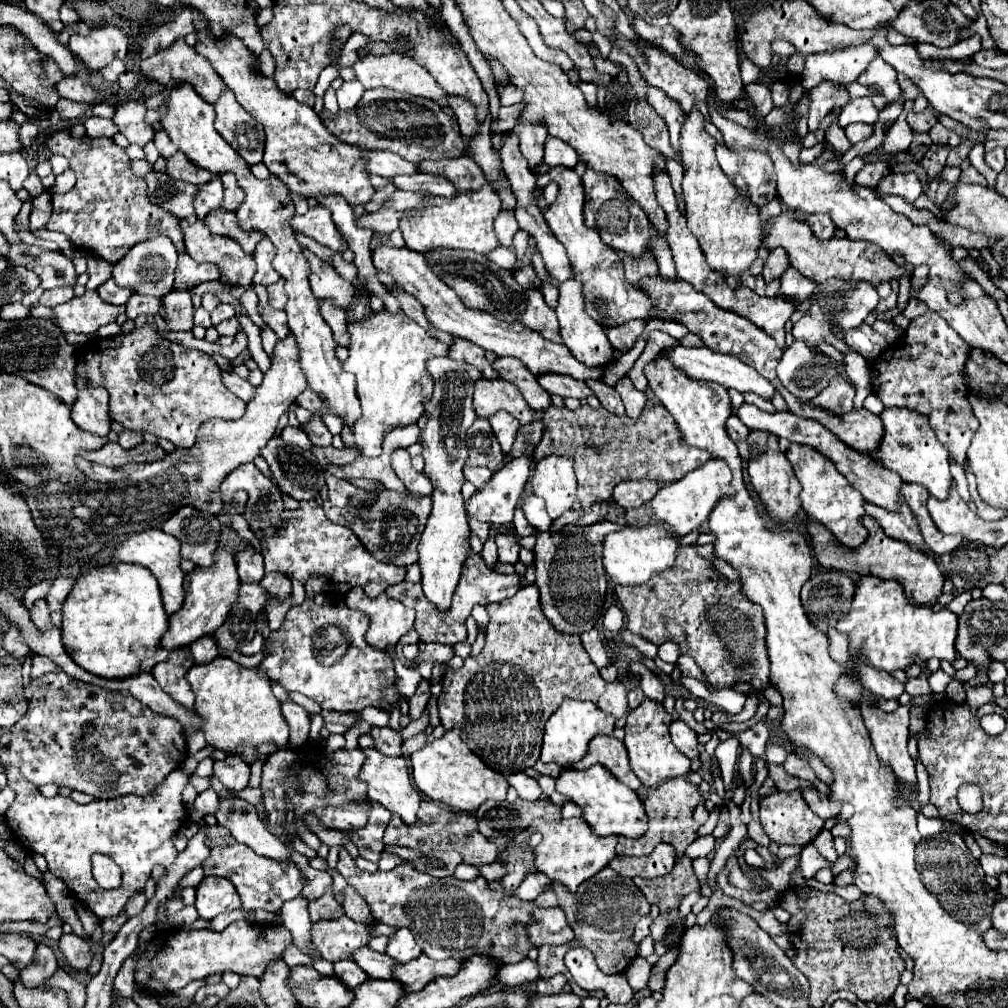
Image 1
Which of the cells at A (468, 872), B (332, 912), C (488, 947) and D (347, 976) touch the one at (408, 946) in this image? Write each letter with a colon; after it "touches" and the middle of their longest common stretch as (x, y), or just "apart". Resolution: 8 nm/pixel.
A: apart
B: apart
C: touches (413, 937)
D: apart

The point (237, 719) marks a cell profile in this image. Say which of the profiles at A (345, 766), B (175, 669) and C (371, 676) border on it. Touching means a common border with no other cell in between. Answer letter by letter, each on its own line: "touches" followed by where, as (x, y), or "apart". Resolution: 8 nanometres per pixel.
A: touches (275, 751)
B: touches (190, 685)
C: touches (265, 674)

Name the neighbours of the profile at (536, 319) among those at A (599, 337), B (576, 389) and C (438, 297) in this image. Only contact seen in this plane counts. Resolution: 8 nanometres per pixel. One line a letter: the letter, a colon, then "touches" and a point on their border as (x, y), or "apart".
A: touches (558, 325)
B: apart
C: touches (538, 332)

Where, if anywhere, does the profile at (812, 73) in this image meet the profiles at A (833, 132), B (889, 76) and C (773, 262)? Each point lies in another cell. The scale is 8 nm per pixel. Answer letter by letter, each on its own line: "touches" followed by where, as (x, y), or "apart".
A: apart
B: touches (866, 67)
C: apart

